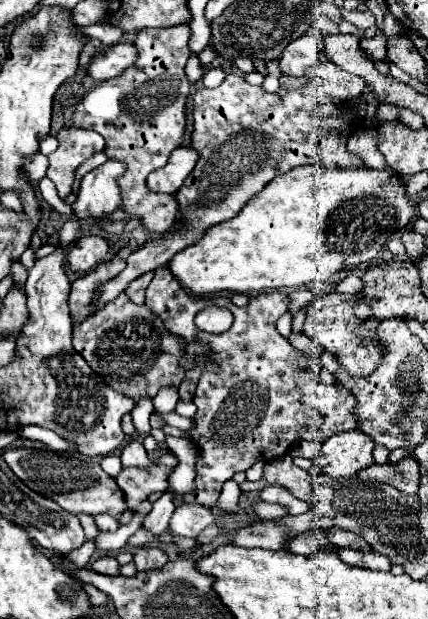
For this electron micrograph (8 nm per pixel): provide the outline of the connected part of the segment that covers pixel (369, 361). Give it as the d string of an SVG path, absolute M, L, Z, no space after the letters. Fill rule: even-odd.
M318 297L308 307L302 331L304 331L305 335L310 335L314 341L318 341L324 351L334 353L336 359L338 359L338 363L346 369L348 375L360 377L360 375L372 373L378 367L382 351L380 351L380 345L378 345L376 339L360 345L360 341L354 337L354 331L362 325L362 321L354 317L352 307L354 305L350 305L350 303L342 303L342 305L336 305L336 307L322 305L322 297Z

